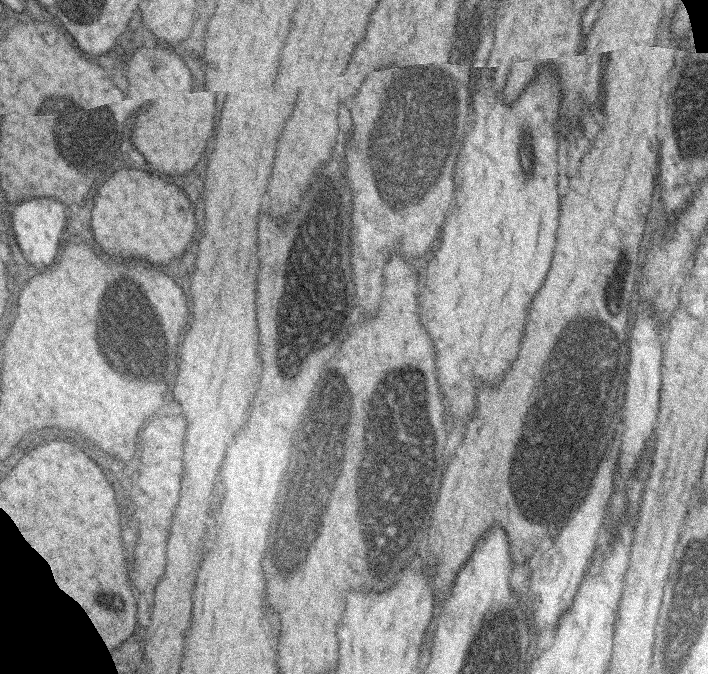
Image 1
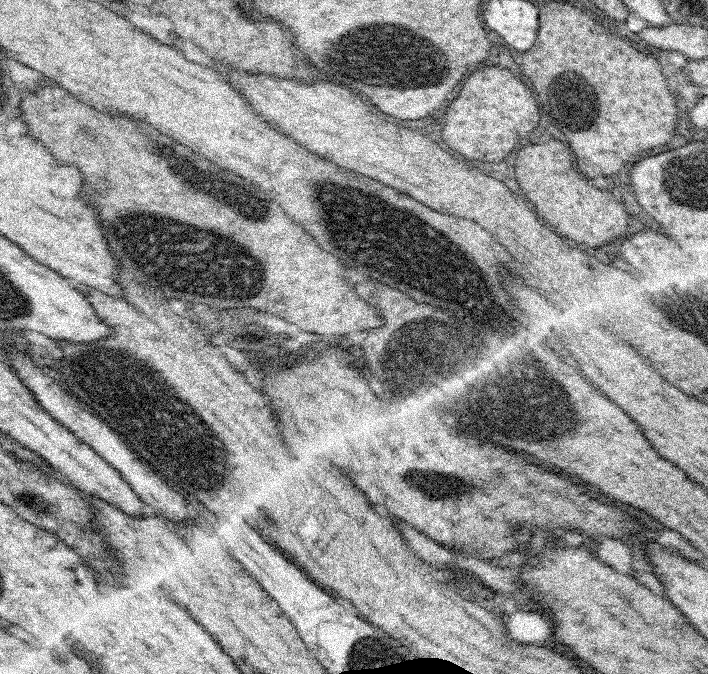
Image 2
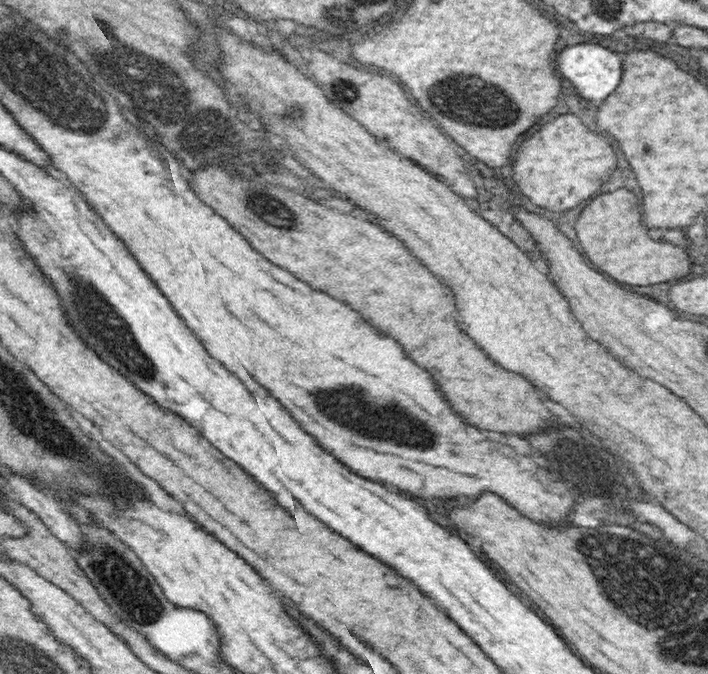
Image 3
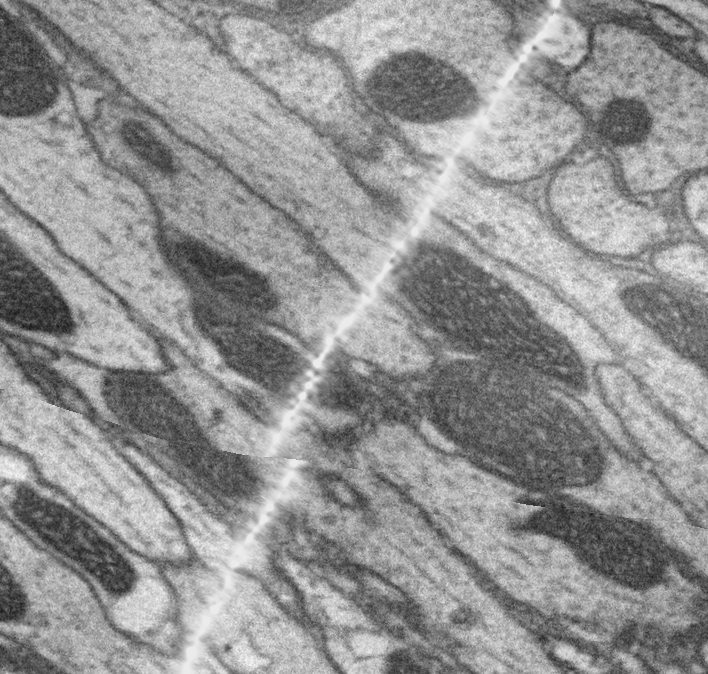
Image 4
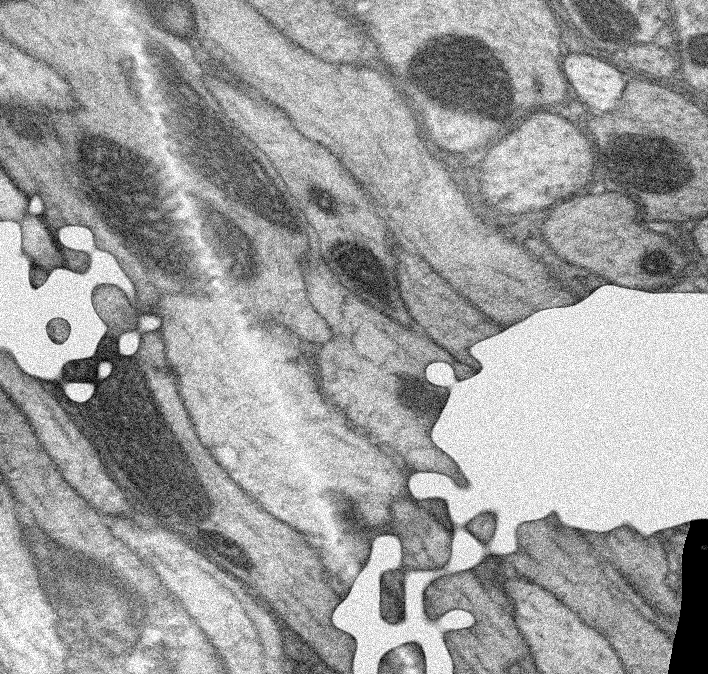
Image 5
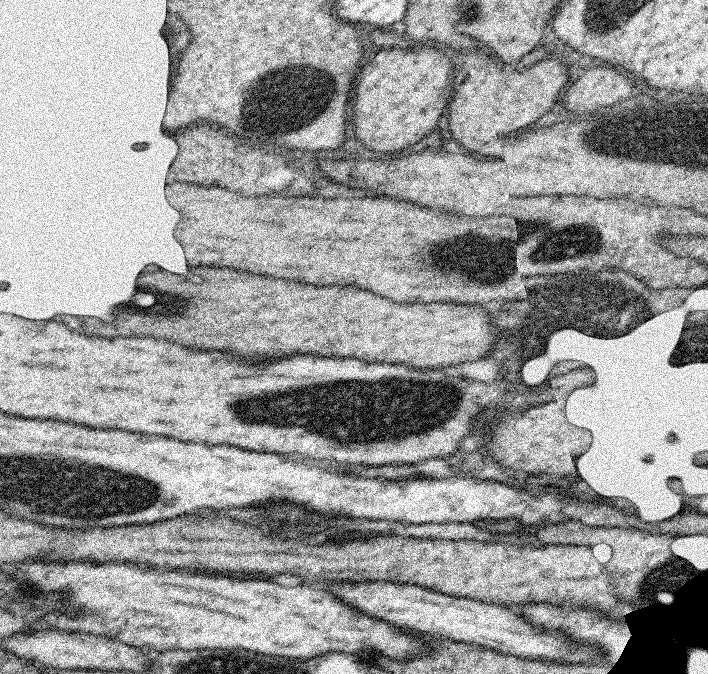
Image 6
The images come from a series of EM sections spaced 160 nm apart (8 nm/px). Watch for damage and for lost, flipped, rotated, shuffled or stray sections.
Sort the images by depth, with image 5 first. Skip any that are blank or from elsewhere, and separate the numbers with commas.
5, 1, 2, 4, 6, 3

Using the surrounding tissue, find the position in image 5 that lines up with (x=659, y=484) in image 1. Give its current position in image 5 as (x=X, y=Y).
(x=32, y=463)

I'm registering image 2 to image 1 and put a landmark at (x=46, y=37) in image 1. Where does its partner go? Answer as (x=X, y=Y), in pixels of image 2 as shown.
(x=668, y=129)

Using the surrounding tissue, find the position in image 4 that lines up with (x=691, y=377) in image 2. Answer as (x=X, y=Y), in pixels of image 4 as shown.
(x=697, y=413)

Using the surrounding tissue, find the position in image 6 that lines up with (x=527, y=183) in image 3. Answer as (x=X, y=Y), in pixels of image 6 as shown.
(x=369, y=140)

